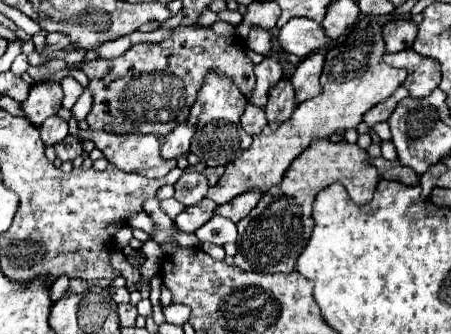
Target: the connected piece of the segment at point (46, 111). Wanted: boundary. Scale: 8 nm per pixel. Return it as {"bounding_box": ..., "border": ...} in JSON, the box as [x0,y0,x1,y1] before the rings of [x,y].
{"bounding_box":[22,82,62,126],"border":[[[42,82],[34,84],[30,90],[30,96],[26,102],[22,102],[22,108],[26,112],[26,118],[34,126],[40,126],[48,116],[54,116],[62,104],[62,90],[60,82]]]}

